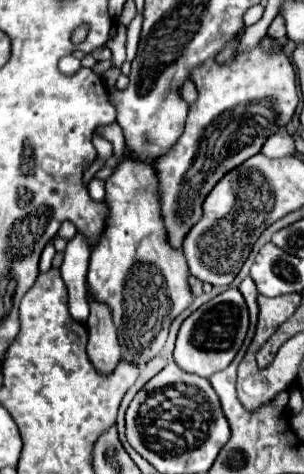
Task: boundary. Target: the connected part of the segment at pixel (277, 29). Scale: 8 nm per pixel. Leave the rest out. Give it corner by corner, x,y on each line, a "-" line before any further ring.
276,16
276,18
272,20
272,24
270,24
270,28
268,28
268,36
274,38
274,40
286,36
286,26
284,26
284,20
282,20
280,16

